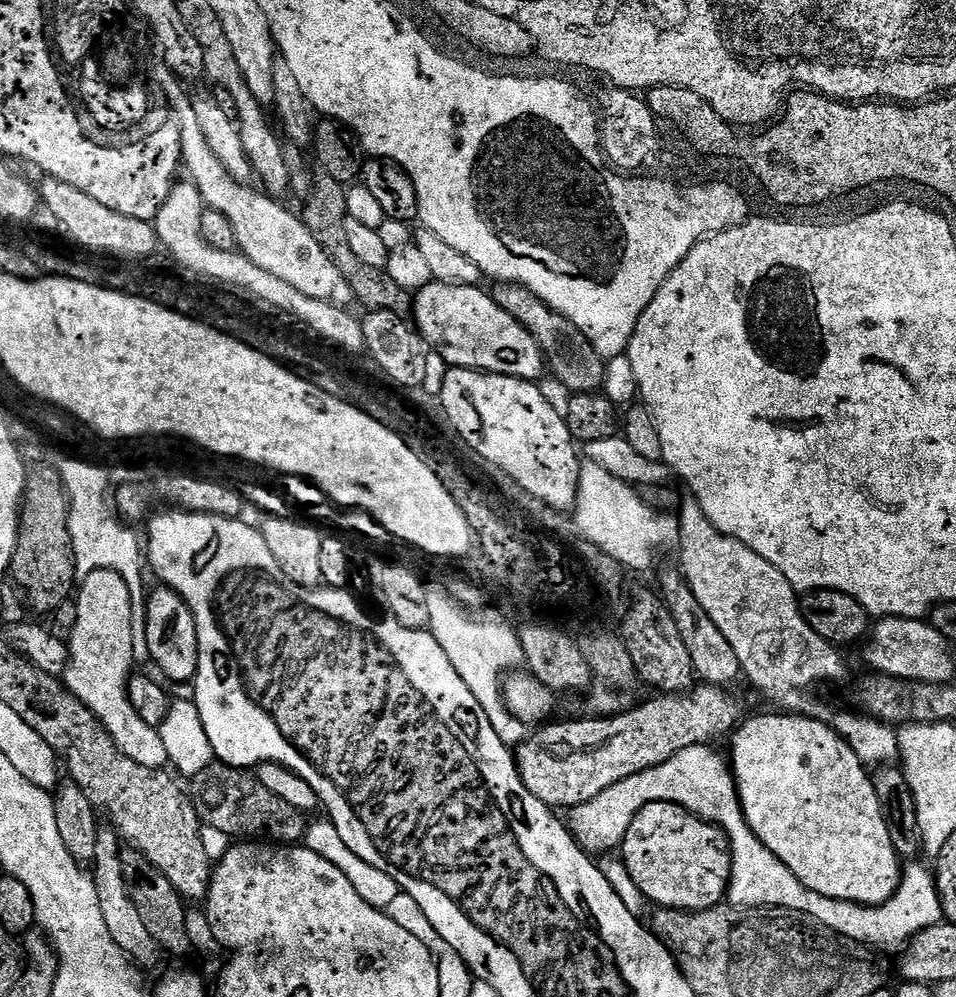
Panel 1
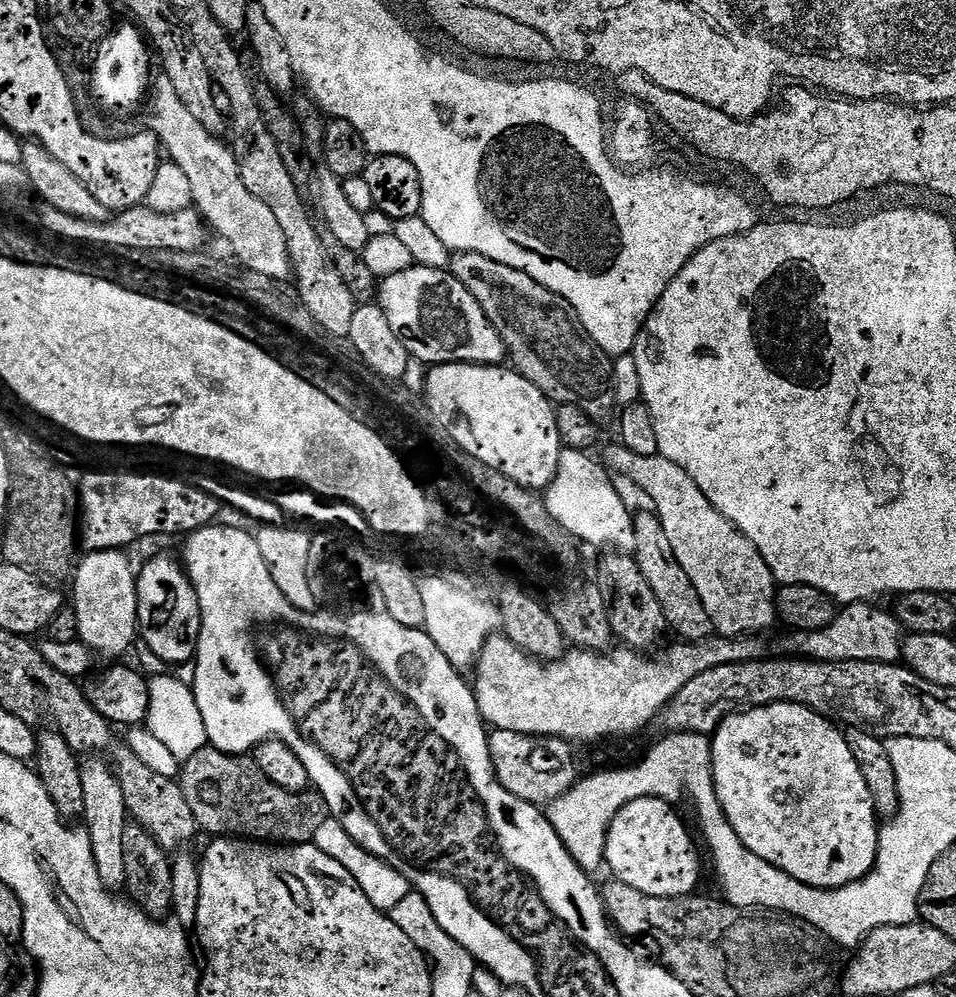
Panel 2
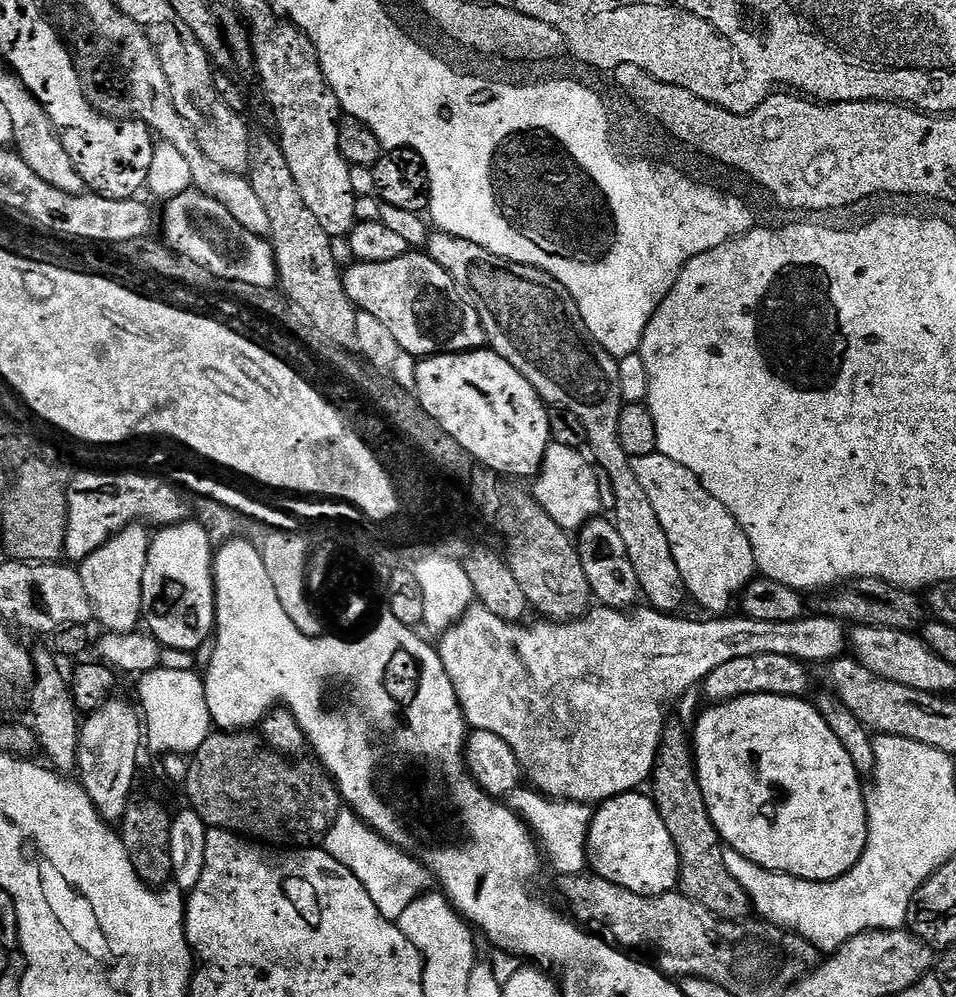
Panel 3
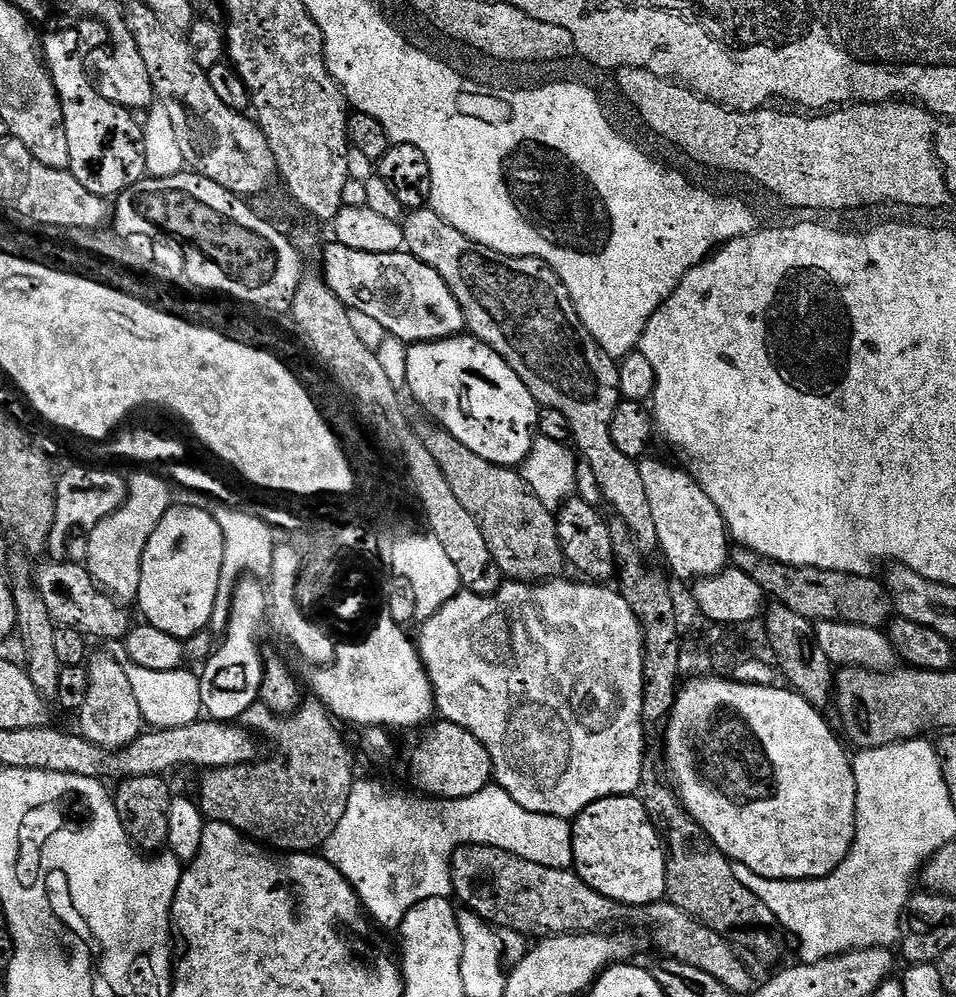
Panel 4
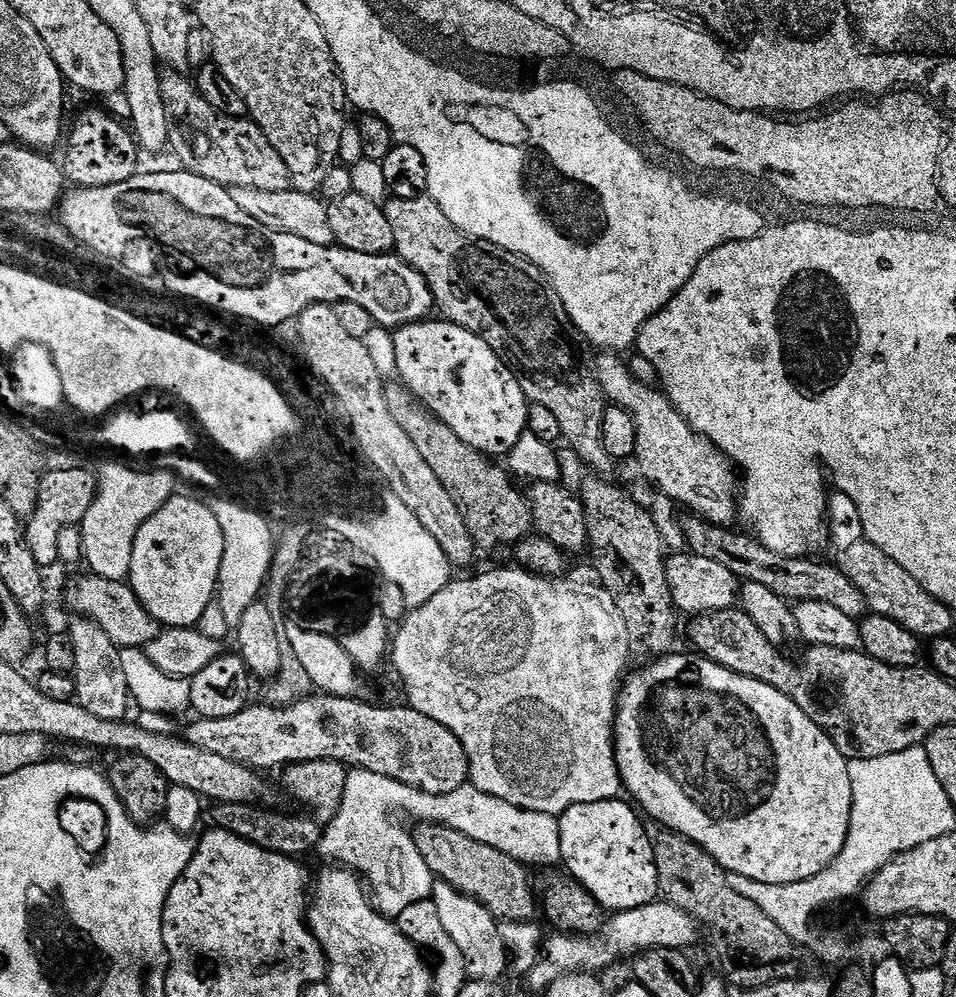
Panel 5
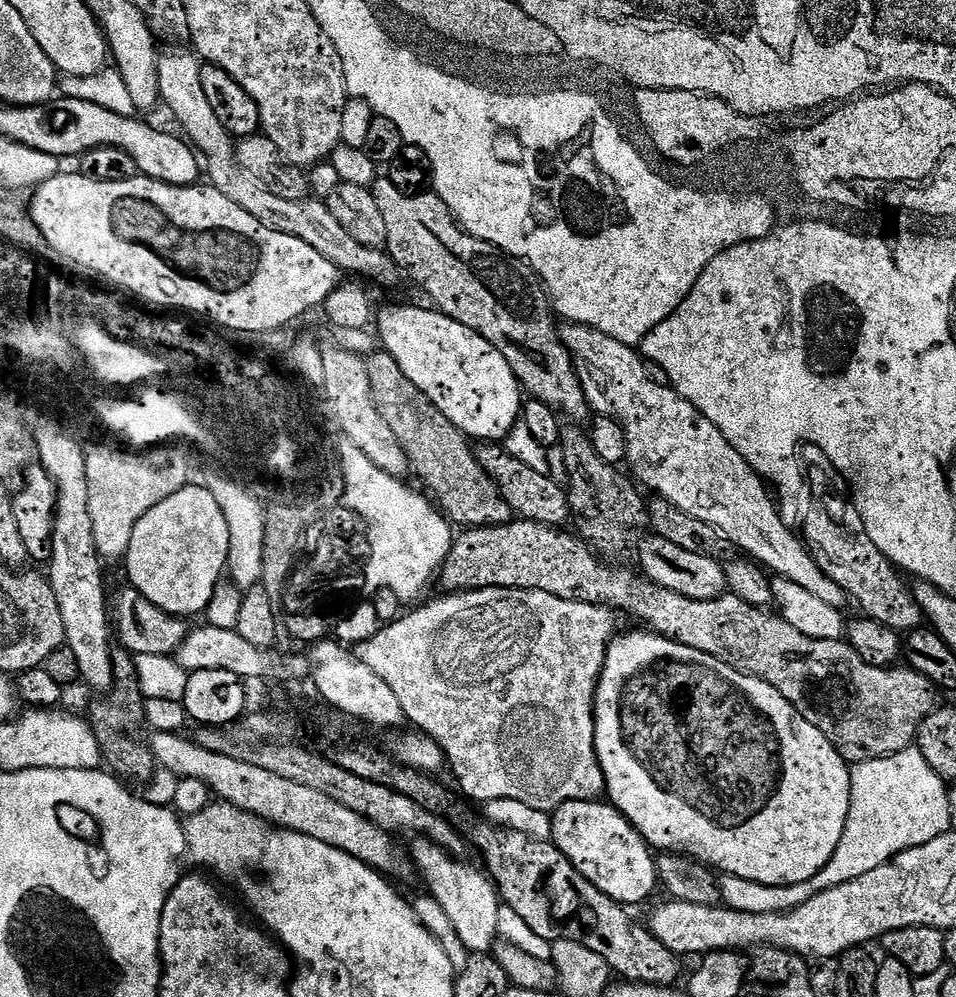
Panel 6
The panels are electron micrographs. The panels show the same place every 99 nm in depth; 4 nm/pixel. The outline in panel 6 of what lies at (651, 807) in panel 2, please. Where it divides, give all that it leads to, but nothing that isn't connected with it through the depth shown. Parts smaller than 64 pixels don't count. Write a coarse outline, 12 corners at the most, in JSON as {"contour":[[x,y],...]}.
{"contour":[[571,800],[551,841],[615,904],[658,888],[656,862],[611,803]]}

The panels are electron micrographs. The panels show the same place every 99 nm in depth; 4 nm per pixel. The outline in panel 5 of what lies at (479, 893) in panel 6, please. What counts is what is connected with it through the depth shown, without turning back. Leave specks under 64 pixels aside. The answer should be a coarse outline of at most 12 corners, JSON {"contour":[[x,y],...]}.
{"contour":[[443,882],[430,899],[467,975],[507,973],[500,924],[480,901]]}

